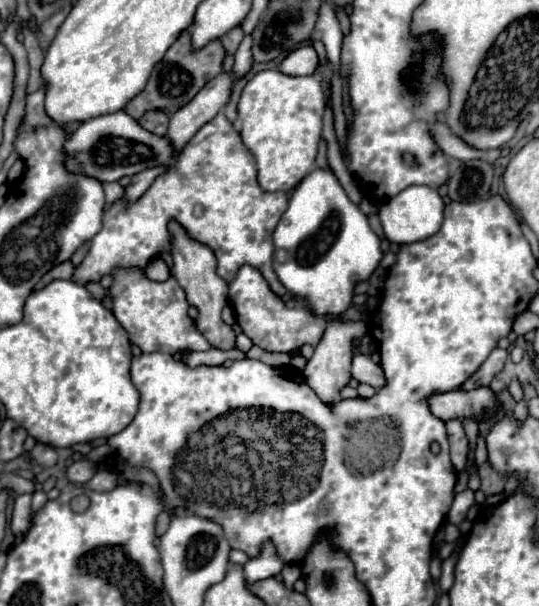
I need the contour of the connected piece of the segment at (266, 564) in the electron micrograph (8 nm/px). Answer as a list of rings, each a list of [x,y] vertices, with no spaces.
[[[265,543],[261,555],[249,559],[243,565],[243,573],[245,573],[247,583],[255,583],[255,581],[279,575],[281,569],[283,569],[283,561],[275,555],[275,549],[271,543]]]

